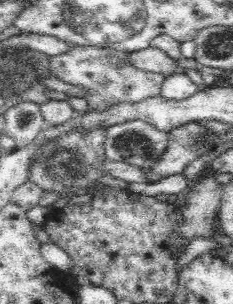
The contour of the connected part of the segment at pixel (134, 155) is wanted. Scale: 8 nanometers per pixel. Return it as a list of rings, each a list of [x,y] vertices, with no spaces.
[[[133,120],[107,127],[106,157],[143,169],[155,167],[169,147],[169,132],[161,131],[143,120]]]

